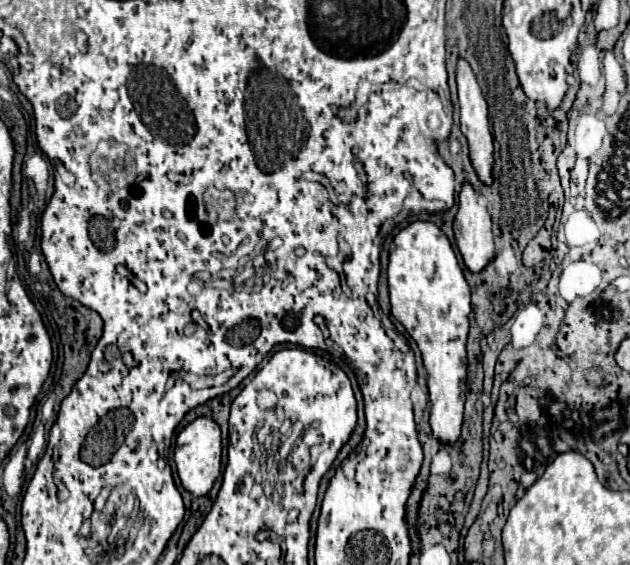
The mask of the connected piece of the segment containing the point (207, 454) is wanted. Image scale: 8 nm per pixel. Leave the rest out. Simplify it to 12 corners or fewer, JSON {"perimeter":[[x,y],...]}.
{"perimeter":[[203,415],[175,443],[181,485],[207,495],[221,471],[221,429]]}

